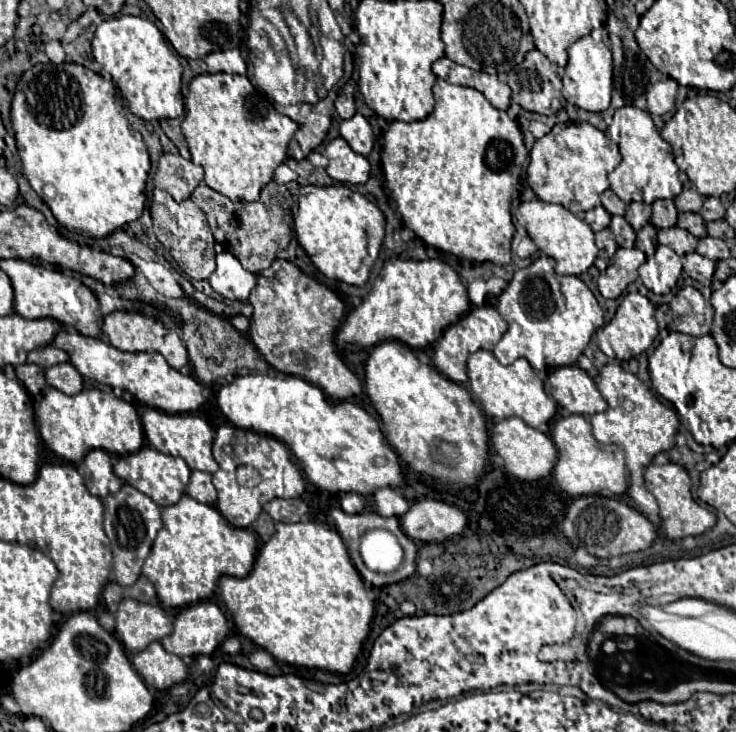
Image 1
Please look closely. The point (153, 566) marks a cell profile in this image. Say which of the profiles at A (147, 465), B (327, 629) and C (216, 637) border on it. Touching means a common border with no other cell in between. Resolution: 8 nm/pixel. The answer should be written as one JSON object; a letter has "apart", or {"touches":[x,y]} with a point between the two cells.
{"A":{"touches":[173,503]},"B":{"touches":[237,576]},"C":{"touches":[193,603]}}

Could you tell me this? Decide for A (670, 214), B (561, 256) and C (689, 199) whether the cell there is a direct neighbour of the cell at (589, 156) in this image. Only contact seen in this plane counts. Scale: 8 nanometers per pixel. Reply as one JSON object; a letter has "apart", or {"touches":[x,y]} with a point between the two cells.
{"A":"apart","B":{"touches":[560,204]},"C":"apart"}

